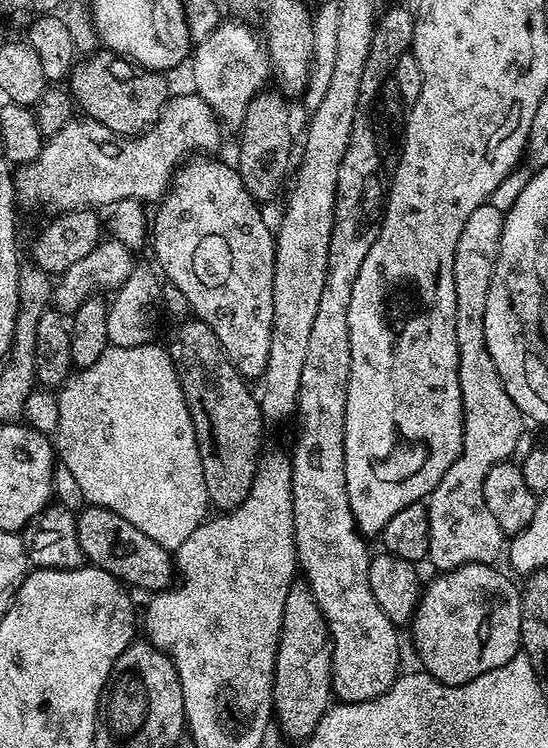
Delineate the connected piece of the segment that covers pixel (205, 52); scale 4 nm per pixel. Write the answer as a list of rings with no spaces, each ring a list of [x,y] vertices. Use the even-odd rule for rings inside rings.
[[[232,18],[229,24],[221,22],[205,40],[201,40],[195,45],[194,51],[190,56],[193,84],[191,84],[191,87],[197,96],[200,96],[208,103],[210,110],[214,110],[217,120],[220,121],[225,129],[239,129],[251,100],[262,91],[266,84],[264,79],[270,76],[268,50],[264,47],[263,39],[258,35],[257,29],[255,32],[254,29],[247,28],[244,24],[247,23],[241,22],[236,18]]]

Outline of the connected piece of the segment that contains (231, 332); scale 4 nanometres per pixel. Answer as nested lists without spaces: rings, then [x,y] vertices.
[[[196,154],[191,158],[185,159],[184,163],[176,169],[176,175],[173,176],[168,193],[163,200],[159,201],[155,218],[150,224],[150,248],[156,255],[156,260],[160,263],[159,271],[167,283],[178,286],[182,294],[186,294],[186,302],[189,309],[194,313],[195,319],[206,322],[210,330],[218,338],[222,350],[230,358],[230,362],[241,372],[252,378],[259,378],[266,370],[266,358],[270,358],[270,334],[274,326],[274,266],[276,265],[276,237],[273,229],[268,229],[268,224],[264,221],[264,216],[260,213],[261,205],[258,201],[247,192],[246,186],[243,185],[242,178],[239,176],[237,169],[230,163],[223,164],[220,160],[212,160],[211,155]]]

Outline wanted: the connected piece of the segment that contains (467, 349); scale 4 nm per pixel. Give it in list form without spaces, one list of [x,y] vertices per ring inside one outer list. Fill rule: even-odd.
[[[486,203],[474,210],[470,218],[466,218],[466,226],[462,226],[462,234],[458,234],[458,246],[454,250],[454,334],[458,337],[458,386],[462,390],[464,433],[462,450],[454,466],[450,466],[446,474],[442,474],[442,482],[434,486],[432,495],[426,500],[430,518],[427,559],[432,560],[436,570],[451,570],[463,564],[492,564],[499,552],[501,555],[506,544],[506,534],[498,526],[494,514],[490,514],[486,498],[482,494],[482,482],[486,482],[490,466],[509,459],[520,436],[526,432],[526,417],[518,410],[518,406],[514,406],[514,398],[506,394],[506,386],[498,374],[498,366],[494,366],[494,358],[490,358],[490,350],[486,346],[486,298],[490,298],[490,282],[494,278],[503,229],[503,215],[491,203]]]

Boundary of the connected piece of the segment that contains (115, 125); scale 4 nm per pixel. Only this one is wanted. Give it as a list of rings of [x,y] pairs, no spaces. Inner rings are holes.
[[[107,50],[88,54],[73,67],[66,87],[72,94],[75,107],[85,117],[102,122],[111,132],[120,136],[139,136],[145,128],[151,128],[160,117],[164,103],[170,98],[168,84],[163,75],[125,60]]]

